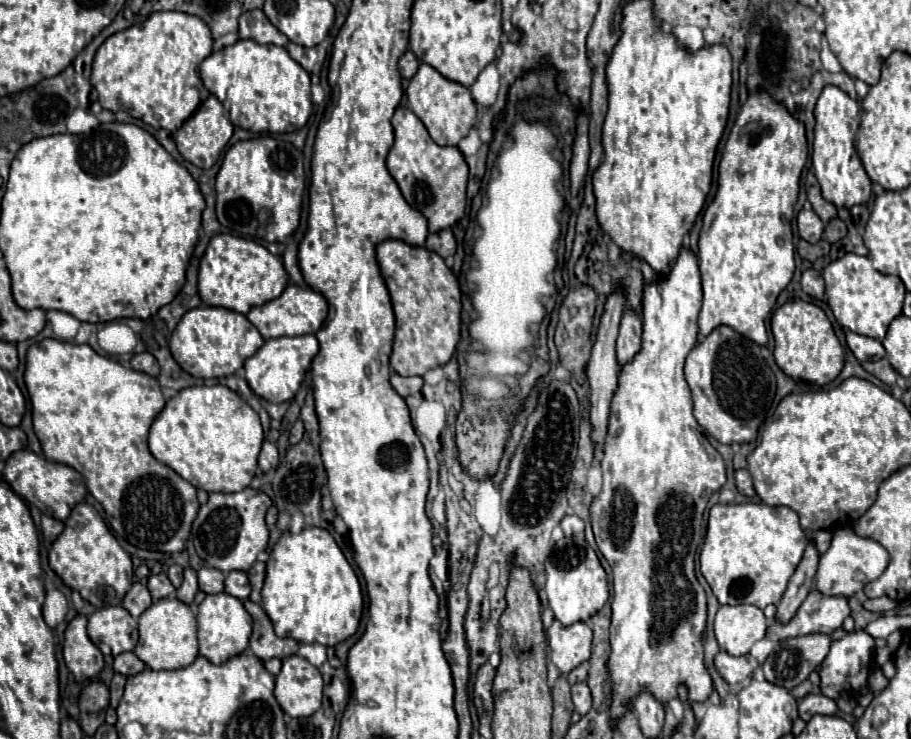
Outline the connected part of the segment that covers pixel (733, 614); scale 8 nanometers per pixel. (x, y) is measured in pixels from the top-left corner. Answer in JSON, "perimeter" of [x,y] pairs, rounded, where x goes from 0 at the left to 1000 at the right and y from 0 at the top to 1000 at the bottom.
{"perimeter":[[[795,819],[786,829],[784,854],[788,873],[801,886],[821,886],[823,876],[841,862],[843,840],[828,819]]]}

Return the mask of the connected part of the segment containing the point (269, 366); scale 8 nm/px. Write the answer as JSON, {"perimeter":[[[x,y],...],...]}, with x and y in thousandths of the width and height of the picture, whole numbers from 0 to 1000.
{"perimeter":[[[345,453],[294,459],[277,483],[270,486],[270,491],[268,491],[270,516],[283,537],[288,537],[296,545],[318,543],[325,535],[347,478],[349,478],[349,459]]]}

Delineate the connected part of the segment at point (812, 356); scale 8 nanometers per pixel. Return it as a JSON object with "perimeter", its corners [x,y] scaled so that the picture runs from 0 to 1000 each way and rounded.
{"perimeter":[[[872,407],[854,415],[847,426],[850,451],[850,486],[852,494],[872,516],[887,516],[894,521],[913,518],[926,497],[926,472],[915,453],[913,437],[907,424],[887,407]]]}

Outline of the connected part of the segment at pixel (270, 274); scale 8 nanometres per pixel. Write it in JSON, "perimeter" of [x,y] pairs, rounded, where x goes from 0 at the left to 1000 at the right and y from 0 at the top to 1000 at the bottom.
{"perimeter":[[[237,318],[228,329],[228,337],[220,353],[217,369],[217,394],[224,413],[246,415],[259,424],[270,426],[277,415],[290,413],[307,396],[316,386],[316,369],[310,359],[310,350],[299,345],[292,334],[257,318]]]}

